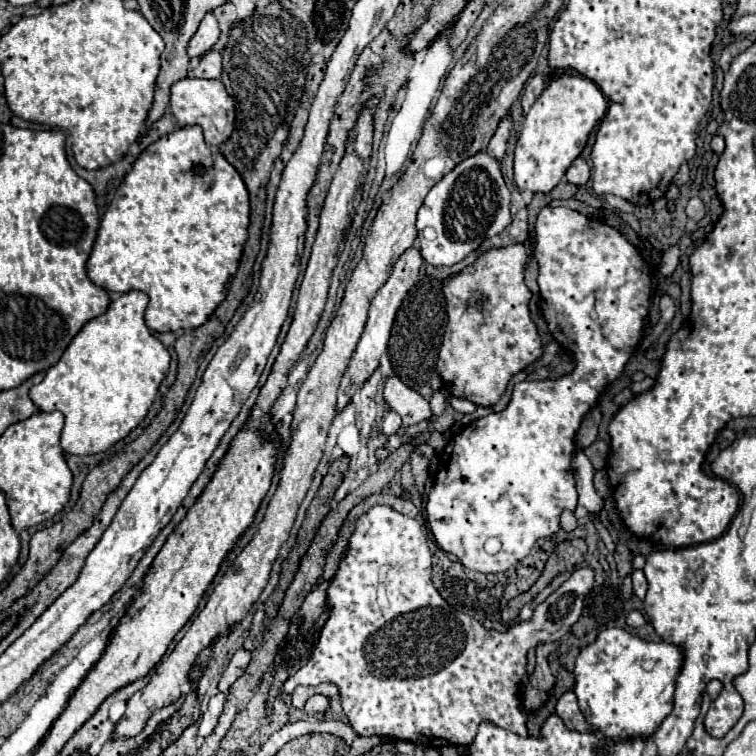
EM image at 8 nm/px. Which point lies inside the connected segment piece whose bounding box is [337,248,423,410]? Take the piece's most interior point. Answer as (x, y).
(365, 359)

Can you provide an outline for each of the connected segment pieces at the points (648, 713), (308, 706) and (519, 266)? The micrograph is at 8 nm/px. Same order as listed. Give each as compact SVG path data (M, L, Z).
M621 628L599 632L595 642L585 646L575 658L573 692L593 734L601 738L597 754L605 754L609 742L633 738L633 734L653 736L665 716L673 710L675 678L681 668L681 650L667 642L647 642Z
M315 694L311 696L307 702L305 702L305 712L307 716L321 716L329 710L329 702L331 698L325 696L325 694Z
M513 244L507 248L491 248L487 252L479 252L471 266L443 280L447 324L437 356L437 374L441 376L443 386L453 396L465 398L477 406L493 406L503 396L511 376L525 370L541 356L543 352L541 338L537 334L537 326L529 316L531 292L523 282L527 260L529 254L523 244Z

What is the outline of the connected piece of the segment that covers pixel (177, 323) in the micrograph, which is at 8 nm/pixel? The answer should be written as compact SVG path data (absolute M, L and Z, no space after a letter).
M185 126L179 128L171 134L161 136L159 140L155 140L151 146L147 146L139 158L135 160L133 168L127 172L127 176L123 178L123 182L119 184L119 188L113 194L113 200L109 202L99 230L97 230L97 238L91 250L91 256L87 260L87 276L91 278L91 282L107 292L113 294L123 294L129 290L139 290L145 292L149 296L149 304L145 310L145 324L153 330L153 332L181 332L181 330L191 330L201 326L213 312L215 308L225 300L227 294L227 286L237 270L239 258L241 258L241 250L243 244L247 240L247 226L249 226L249 194L247 188L239 176L239 172L223 158L223 154L217 148L211 148L205 144L203 140L203 132L199 126Z

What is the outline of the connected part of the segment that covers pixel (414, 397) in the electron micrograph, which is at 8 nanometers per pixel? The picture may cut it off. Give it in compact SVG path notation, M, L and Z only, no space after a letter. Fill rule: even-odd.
M397 376L387 378L383 394L391 410L395 410L403 418L403 424L417 424L431 418L429 402L423 400L415 390L407 388Z

